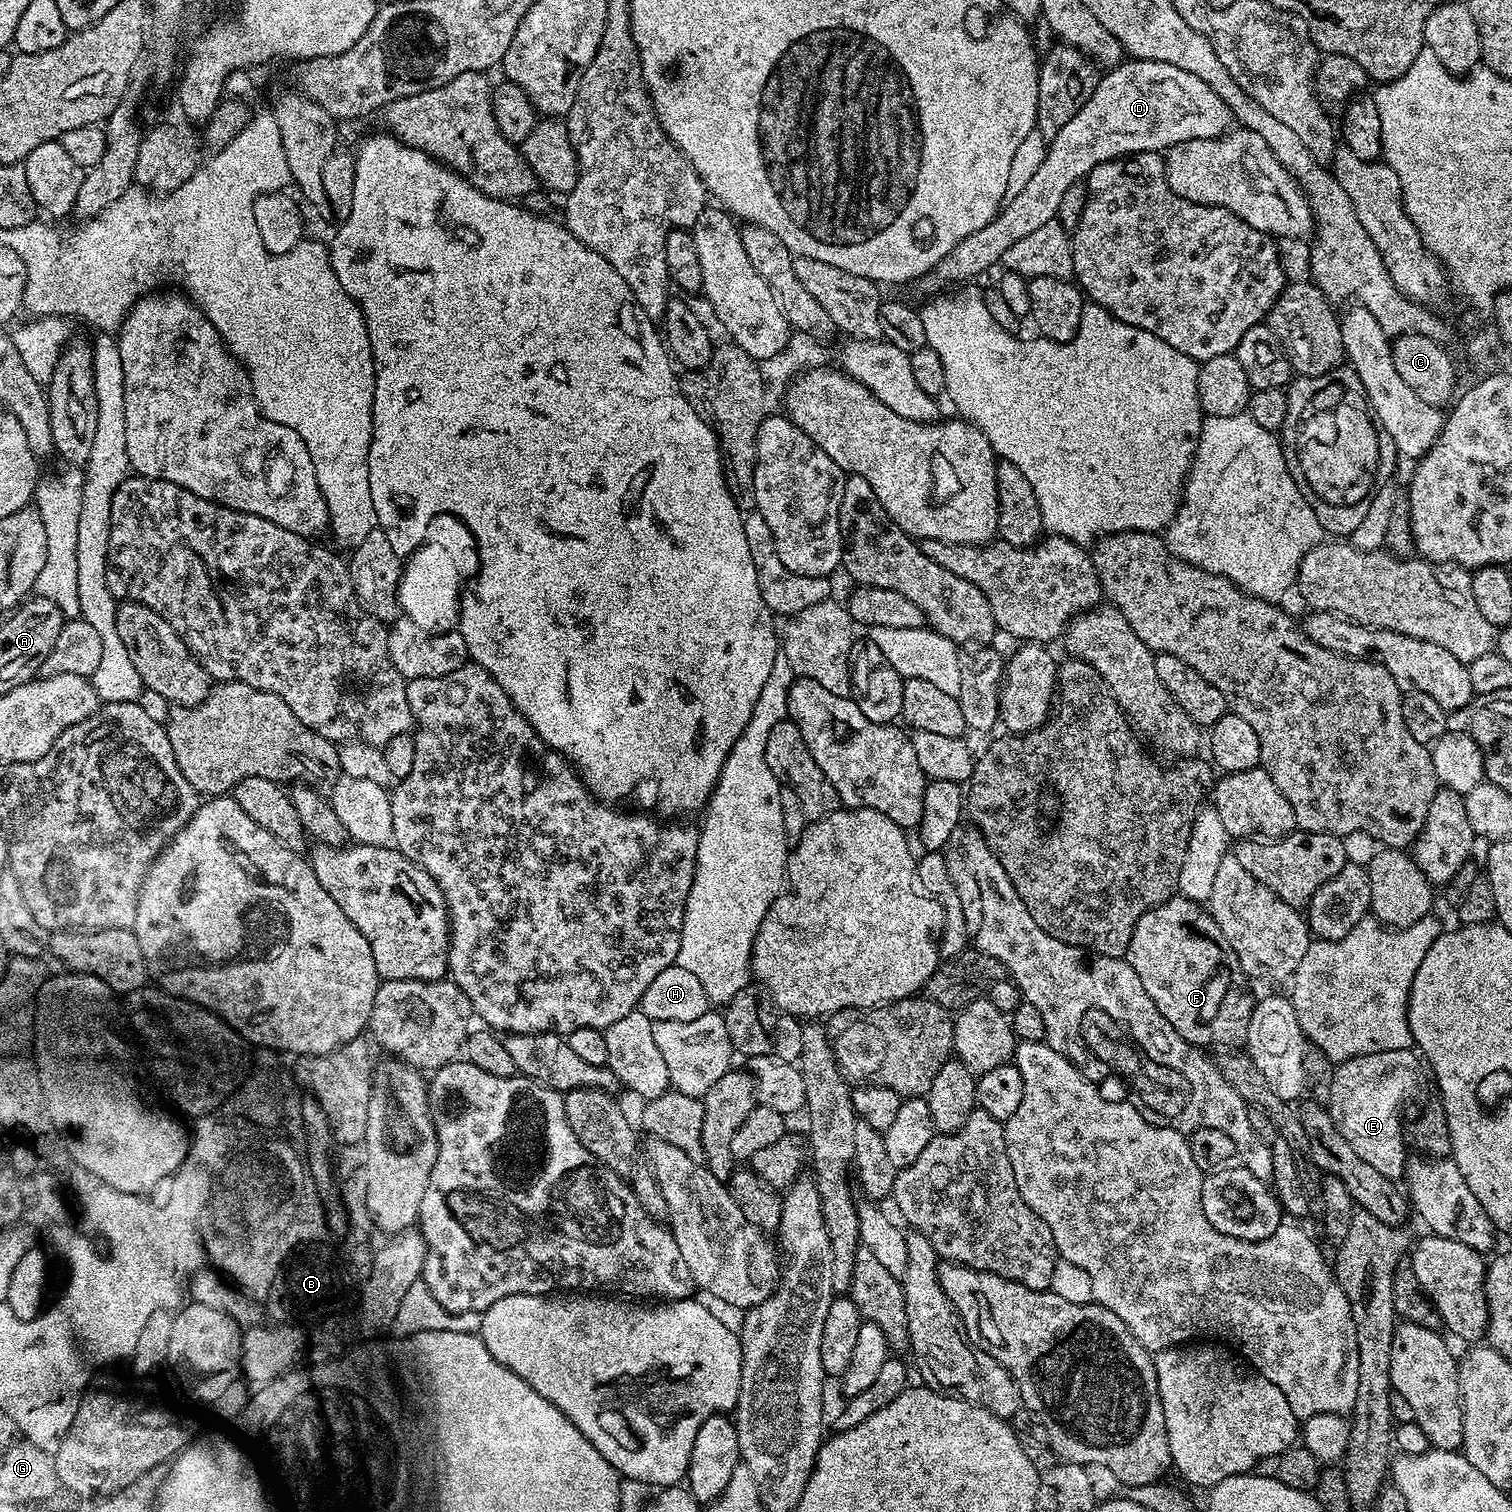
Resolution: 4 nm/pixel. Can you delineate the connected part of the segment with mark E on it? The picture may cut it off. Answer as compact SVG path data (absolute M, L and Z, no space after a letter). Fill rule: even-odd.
M1412 1048L1404 1050L1390 1050L1389 1052L1366 1054L1365 1056L1350 1058L1335 1065L1336 1073L1334 1074L1334 1082L1330 1090L1330 1098L1326 1102L1326 1110L1331 1114L1333 1122L1338 1126L1338 1130L1342 1134L1342 1138L1346 1138L1346 1142L1350 1142L1350 1147L1358 1153L1358 1158L1363 1158L1370 1166L1374 1166L1374 1170L1378 1170L1378 1174L1383 1174L1385 1178L1390 1178L1397 1182L1403 1181L1406 1176L1406 1169L1410 1159L1408 1148L1404 1145L1404 1136L1406 1140L1406 1124L1400 1121L1400 1107L1407 1102L1412 1096L1412 1091L1420 1084L1420 1064L1422 1068L1422 1060Z

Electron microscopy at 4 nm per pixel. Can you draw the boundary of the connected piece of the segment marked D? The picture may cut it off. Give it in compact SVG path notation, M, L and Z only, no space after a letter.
M1125 59L1101 75L1098 86L1094 94L1090 94L1086 106L1082 106L1082 110L1078 110L1078 114L1074 114L1074 118L1070 118L1070 122L1066 122L1066 126L1062 126L1062 130L1058 130L1058 134L1054 134L1054 138L1048 141L1046 158L1042 158L1042 166L1038 166L1030 182L1026 182L1026 186L1022 186L1018 194L1008 196L996 217L986 226L982 226L982 230L962 238L962 242L958 242L950 250L950 254L946 254L946 258L942 258L938 266L928 273L927 283L930 282L934 287L940 288L936 290L944 290L961 282L975 281L972 280L975 276L982 275L987 268L992 268L995 264L999 265L1006 250L1010 250L1014 242L1046 226L1046 222L1057 219L1056 212L1062 194L1070 186L1083 181L1088 173L1093 172L1098 166L1111 160L1135 156L1138 152L1163 153L1182 142L1216 140L1229 131L1233 124L1234 117L1226 102L1222 102L1222 98L1214 94L1214 90L1210 90L1210 86L1206 86L1202 78L1189 74L1186 70L1178 70L1178 66L1170 66L1170 62Z

